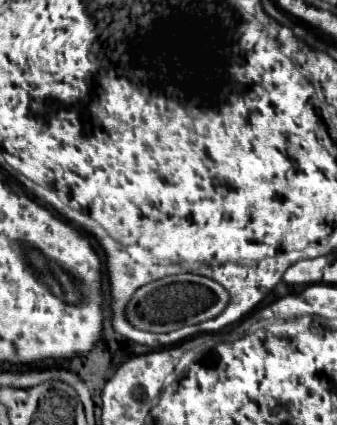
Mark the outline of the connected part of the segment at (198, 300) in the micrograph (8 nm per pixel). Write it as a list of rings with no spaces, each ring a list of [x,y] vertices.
[[[182,272],[182,274],[154,280],[138,288],[132,294],[130,302],[126,304],[126,320],[138,330],[166,334],[186,324],[200,324],[204,320],[216,318],[228,306],[228,300],[230,296],[222,284],[200,274]]]

